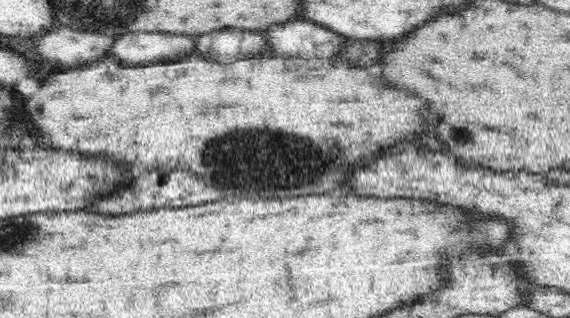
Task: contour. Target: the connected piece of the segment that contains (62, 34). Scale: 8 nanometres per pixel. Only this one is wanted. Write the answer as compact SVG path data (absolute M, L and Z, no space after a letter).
M53 27L47 34L37 37L36 51L41 61L65 63L63 67L73 69L82 64L90 64L105 56L111 56L111 50L120 35L108 35L73 29L73 27Z

